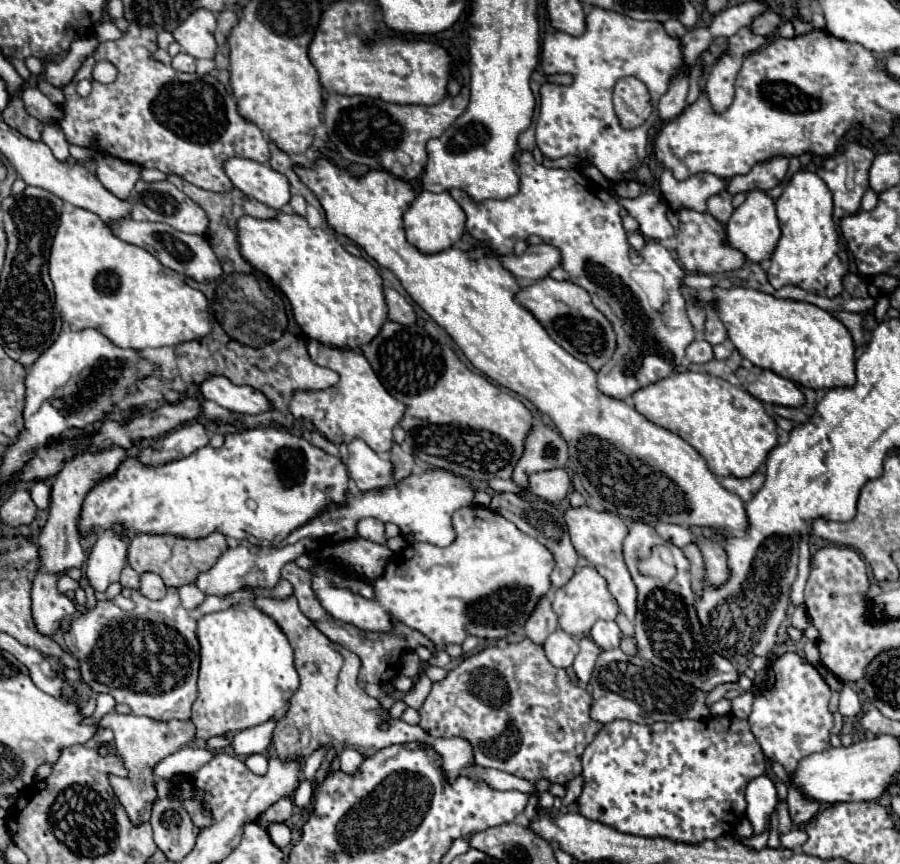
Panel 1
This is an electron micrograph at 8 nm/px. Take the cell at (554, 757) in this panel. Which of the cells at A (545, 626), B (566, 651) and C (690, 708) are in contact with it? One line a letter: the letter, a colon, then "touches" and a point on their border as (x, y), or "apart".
A: touches (532, 642)
B: touches (551, 662)
C: touches (589, 712)

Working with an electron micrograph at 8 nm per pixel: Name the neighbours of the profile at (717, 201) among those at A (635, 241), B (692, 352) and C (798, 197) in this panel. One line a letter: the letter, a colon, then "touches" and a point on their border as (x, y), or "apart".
A: apart
B: apart
C: apart

